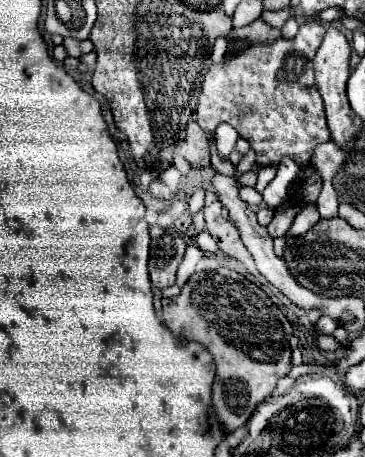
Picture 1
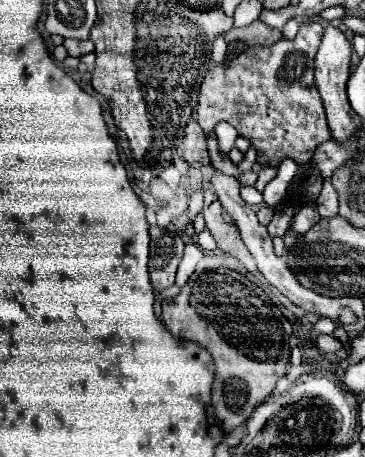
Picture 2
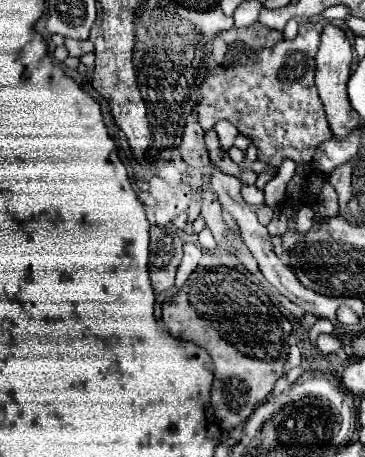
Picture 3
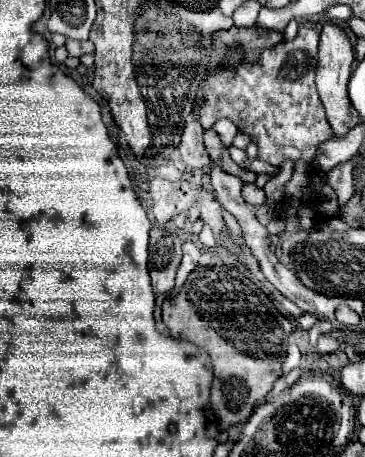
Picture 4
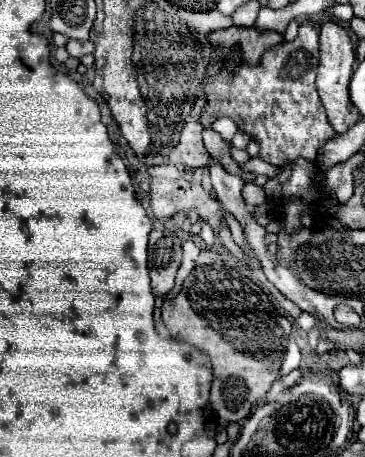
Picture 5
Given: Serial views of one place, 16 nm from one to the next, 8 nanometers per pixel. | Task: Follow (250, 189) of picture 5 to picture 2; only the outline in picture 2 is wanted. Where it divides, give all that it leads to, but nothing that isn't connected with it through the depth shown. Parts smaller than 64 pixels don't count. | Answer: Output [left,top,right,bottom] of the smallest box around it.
[240,186,262,206]

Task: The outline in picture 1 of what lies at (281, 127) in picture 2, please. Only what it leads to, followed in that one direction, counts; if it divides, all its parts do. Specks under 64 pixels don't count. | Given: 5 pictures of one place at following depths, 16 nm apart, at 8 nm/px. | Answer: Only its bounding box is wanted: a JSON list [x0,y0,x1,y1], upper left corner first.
[196,22,330,166]

